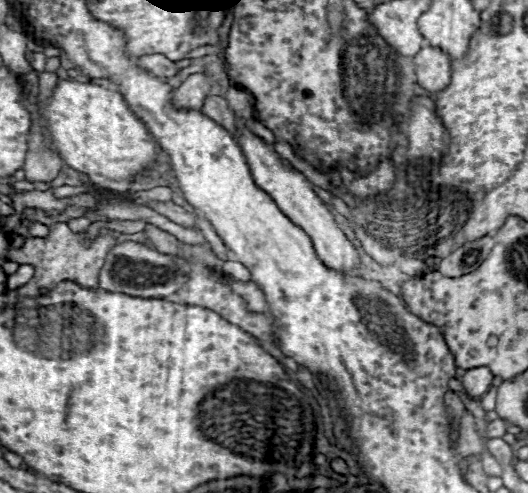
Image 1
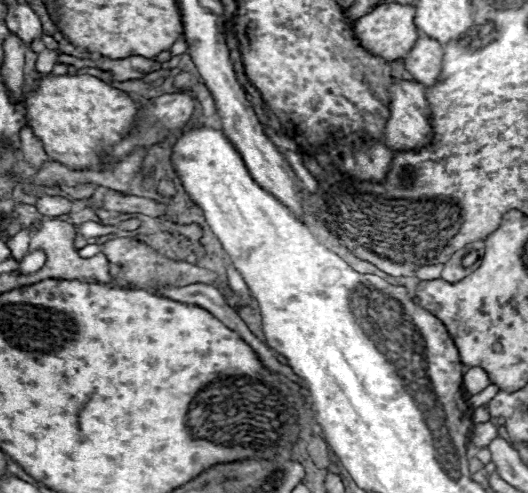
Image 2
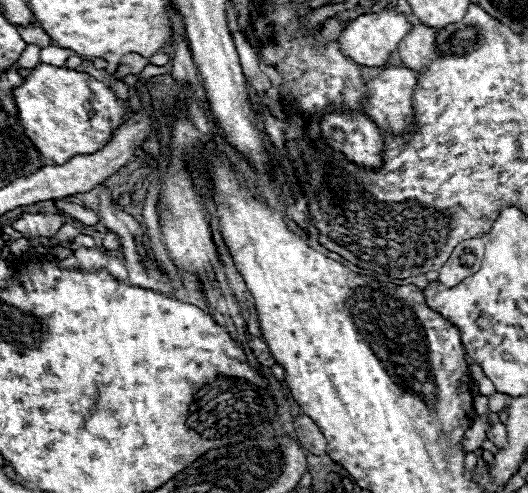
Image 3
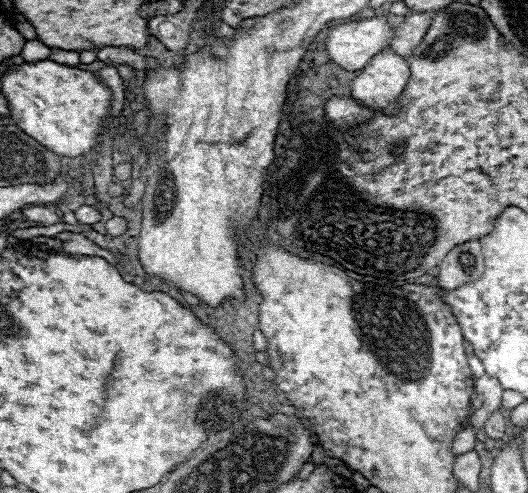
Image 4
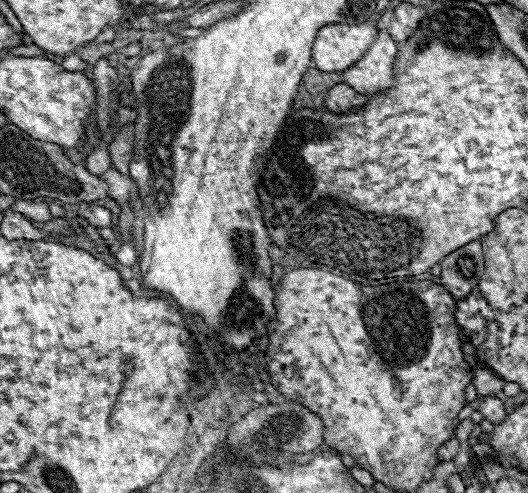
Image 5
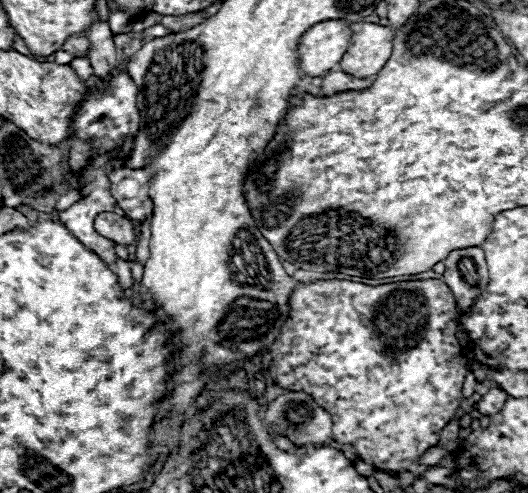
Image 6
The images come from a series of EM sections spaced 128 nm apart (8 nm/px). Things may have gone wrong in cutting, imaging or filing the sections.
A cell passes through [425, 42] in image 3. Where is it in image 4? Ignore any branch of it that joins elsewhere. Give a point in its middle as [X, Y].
[413, 31]

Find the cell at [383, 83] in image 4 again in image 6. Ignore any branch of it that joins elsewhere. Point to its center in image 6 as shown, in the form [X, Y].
[372, 44]

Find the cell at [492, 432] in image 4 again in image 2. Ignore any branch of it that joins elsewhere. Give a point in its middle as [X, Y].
[510, 467]

